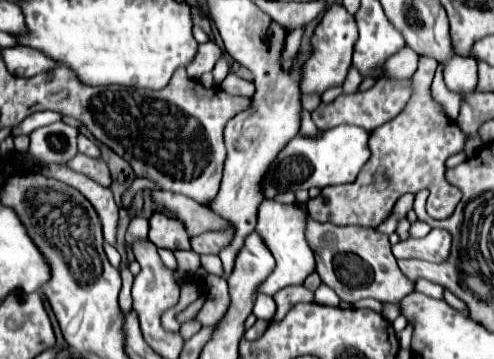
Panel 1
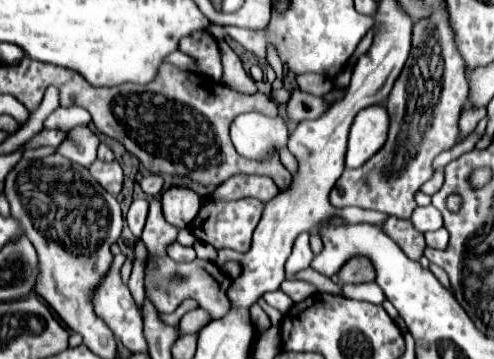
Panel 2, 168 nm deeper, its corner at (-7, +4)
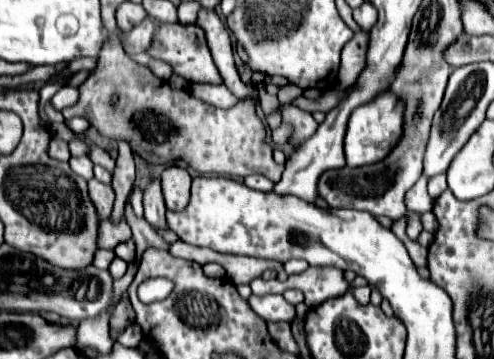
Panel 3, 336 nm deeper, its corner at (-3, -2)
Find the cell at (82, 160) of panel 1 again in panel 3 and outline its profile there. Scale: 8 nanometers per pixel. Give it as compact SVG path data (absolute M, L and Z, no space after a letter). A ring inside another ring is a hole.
M95 178L87 182L87 188L89 188L89 198L99 214L99 220L107 220L111 214L111 208L113 208L113 200L115 200L113 188L107 184L101 184Z

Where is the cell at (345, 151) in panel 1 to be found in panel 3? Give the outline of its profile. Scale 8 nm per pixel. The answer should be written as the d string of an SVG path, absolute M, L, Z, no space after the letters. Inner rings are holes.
M385 90L375 98L375 102L367 102L367 106L357 106L351 112L351 118L347 122L347 134L345 134L345 156L347 166L367 166L381 162L395 142L399 142L399 134L403 134L403 100L391 94L391 90Z

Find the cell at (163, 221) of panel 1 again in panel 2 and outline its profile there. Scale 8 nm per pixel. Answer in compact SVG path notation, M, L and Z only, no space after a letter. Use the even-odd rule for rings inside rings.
M169 188L161 196L163 216L175 228L189 228L201 208L201 198L189 188Z

